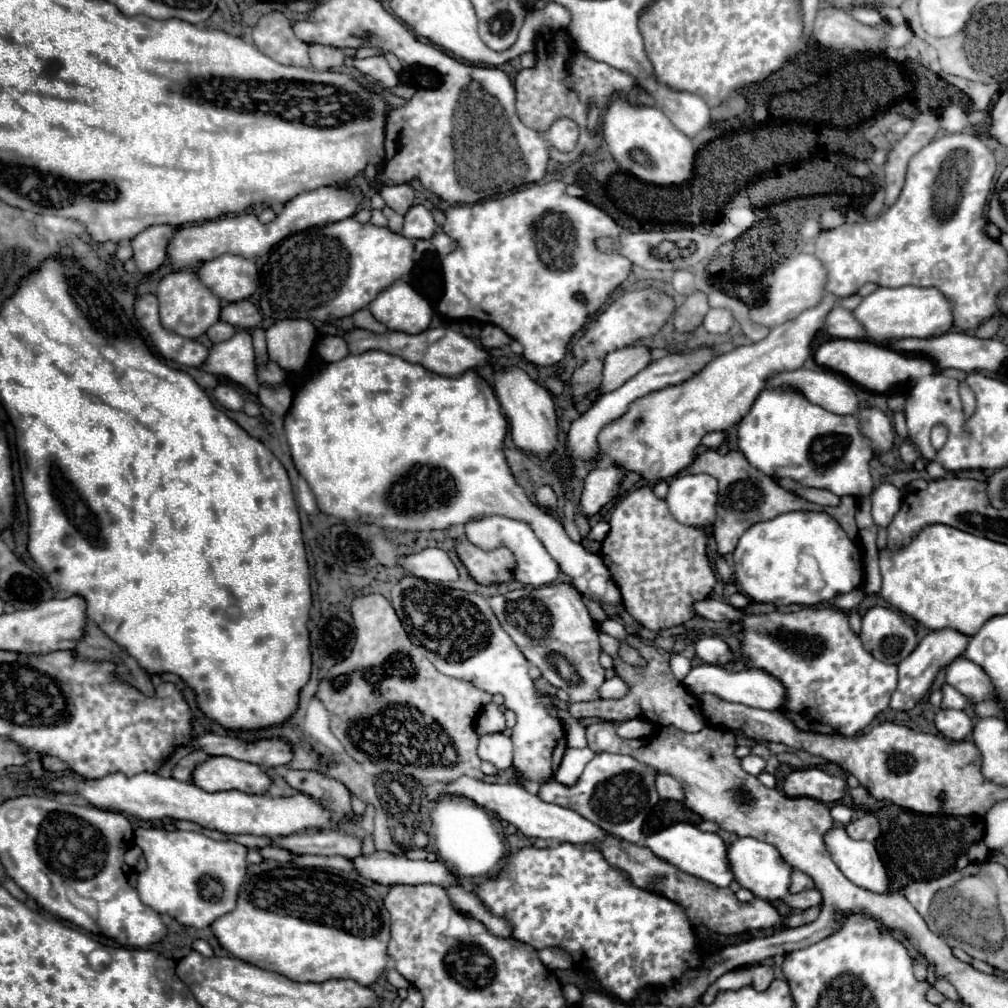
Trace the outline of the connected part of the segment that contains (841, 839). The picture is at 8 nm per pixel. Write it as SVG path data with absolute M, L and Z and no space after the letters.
M832 827L824 833L824 845L840 871L856 885L874 891L888 891L888 875L876 853L874 843L848 837L844 827Z

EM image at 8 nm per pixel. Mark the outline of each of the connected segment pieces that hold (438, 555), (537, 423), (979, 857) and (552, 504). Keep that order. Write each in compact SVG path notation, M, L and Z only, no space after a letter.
M428 547L420 553L414 553L414 557L406 557L406 561L402 561L402 567L408 573L434 583L448 583L458 579L456 565L442 549Z
M506 365L500 371L494 371L494 389L510 421L510 433L516 447L546 459L556 447L556 411L550 393L516 365Z
M978 841L978 843L974 843L974 845L968 849L968 857L970 857L972 863L976 863L976 861L986 861L986 859L990 857L990 849L986 847L984 841Z
M542 485L534 491L534 499L536 499L536 505L538 507L544 507L546 511L554 511L558 507L558 497L556 493L552 491L552 487L548 485Z

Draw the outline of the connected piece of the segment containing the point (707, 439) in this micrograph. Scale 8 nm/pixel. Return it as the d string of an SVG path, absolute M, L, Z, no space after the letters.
M720 431L720 433L706 433L704 439L702 439L702 445L710 447L710 449L718 449L720 443L726 441L726 439L728 439L728 433L724 433L724 431Z

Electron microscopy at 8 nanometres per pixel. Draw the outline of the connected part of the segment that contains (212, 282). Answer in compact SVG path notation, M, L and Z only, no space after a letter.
M232 253L206 261L198 269L198 275L208 289L214 289L214 293L228 303L252 297L258 283L258 267L254 259Z

